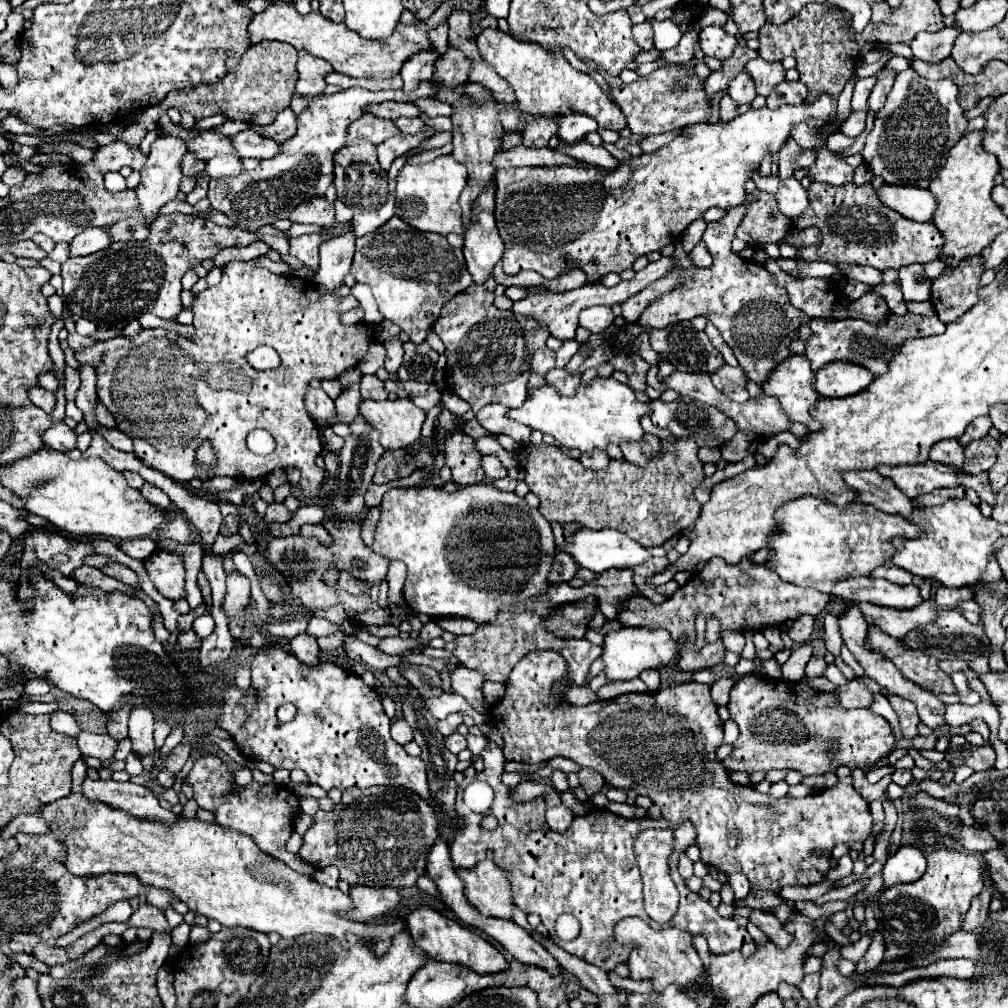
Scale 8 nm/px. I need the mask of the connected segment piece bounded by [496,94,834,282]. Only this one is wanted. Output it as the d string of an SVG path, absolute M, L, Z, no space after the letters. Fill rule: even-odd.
M824 94L812 104L784 106L776 110L752 108L730 122L702 122L684 126L670 144L652 154L640 154L626 162L618 162L618 166L612 170L604 170L600 166L536 166L498 170L496 222L506 246L502 256L504 272L514 276L522 270L534 270L546 280L554 280L566 274L568 268L580 268L592 282L594 278L602 278L608 272L620 274L622 270L632 268L636 258L678 242L688 224L692 224L696 218L702 218L708 208L740 206L746 200L744 182L750 178L750 172L760 166L764 154L776 154L790 136L790 130L796 122L806 118L828 118L832 104L834 100Z

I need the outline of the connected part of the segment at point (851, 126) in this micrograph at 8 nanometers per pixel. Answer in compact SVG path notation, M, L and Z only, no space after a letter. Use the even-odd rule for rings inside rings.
M852 112L848 120L842 124L842 134L844 136L860 136L866 126L866 114L864 112Z

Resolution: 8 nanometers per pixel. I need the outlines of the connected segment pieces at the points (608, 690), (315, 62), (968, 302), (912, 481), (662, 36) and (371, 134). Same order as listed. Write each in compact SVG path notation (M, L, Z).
M636 678L636 680L608 682L608 684L604 684L604 686L598 690L598 698L600 698L600 700L610 700L610 698L616 698L616 696L626 694L626 692L646 692L646 686L642 684L640 678Z
M300 52L300 60L298 60L298 84L296 90L300 96L320 96L326 88L326 76L332 72L332 66L328 62L324 62L322 58L314 58L306 52Z
M970 256L960 266L946 270L932 282L932 304L942 322L954 322L968 312L978 298L978 280L982 276L980 256Z
M930 460L924 466L878 466L878 472L884 478L892 478L908 498L918 498L920 494L938 488L958 486L958 468Z
M652 20L652 30L654 30L654 46L658 50L670 50L680 42L680 28L672 20Z
M364 114L362 118L354 120L348 126L346 142L356 142L356 138L360 138L360 140L366 140L366 142L378 146L384 140L388 140L392 134L398 134L396 124L392 120L382 120L372 114Z

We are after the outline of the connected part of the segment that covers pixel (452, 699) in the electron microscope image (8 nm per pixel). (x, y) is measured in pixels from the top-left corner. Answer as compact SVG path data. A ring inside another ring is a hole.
M440 694L438 698L424 698L422 700L426 704L426 708L430 710L430 714L438 720L444 720L448 714L452 712L465 712L467 715L473 717L475 724L480 728L493 727L492 723L487 724L486 716L478 714L473 708L468 706L468 702L464 702L464 698L460 698L458 694Z

